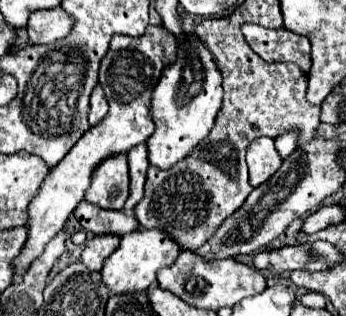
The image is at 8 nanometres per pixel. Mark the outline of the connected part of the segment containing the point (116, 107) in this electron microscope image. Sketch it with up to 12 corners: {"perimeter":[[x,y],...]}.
{"perimeter":[[166,27],[112,37],[110,111],[28,207],[18,277],[84,199],[94,167],[154,133],[150,97],[176,59]]}

